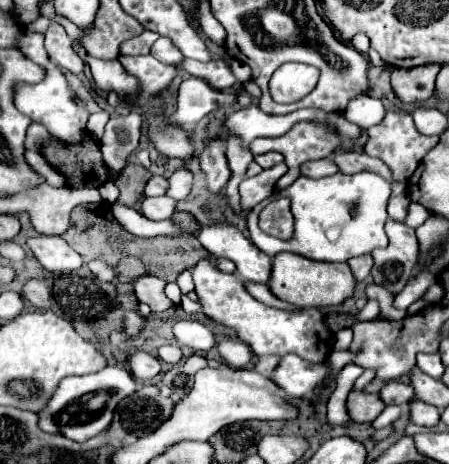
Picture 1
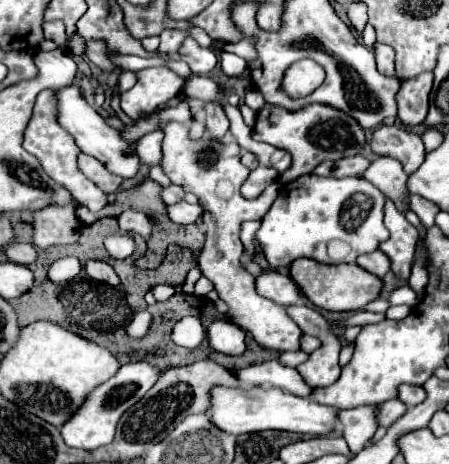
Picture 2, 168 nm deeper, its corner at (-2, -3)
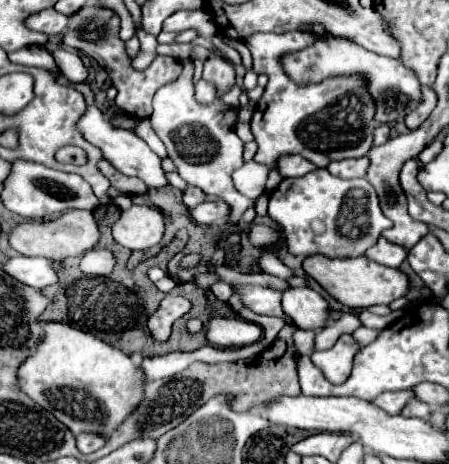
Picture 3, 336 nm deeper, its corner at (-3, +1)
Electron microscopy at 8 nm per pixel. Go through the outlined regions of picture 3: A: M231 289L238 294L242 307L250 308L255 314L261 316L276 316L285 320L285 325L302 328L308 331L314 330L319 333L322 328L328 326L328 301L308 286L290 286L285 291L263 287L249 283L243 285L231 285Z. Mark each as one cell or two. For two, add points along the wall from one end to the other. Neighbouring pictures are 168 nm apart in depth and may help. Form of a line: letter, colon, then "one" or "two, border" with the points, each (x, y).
A: two, border (281, 291), (279, 304), (282, 311), (296, 327)

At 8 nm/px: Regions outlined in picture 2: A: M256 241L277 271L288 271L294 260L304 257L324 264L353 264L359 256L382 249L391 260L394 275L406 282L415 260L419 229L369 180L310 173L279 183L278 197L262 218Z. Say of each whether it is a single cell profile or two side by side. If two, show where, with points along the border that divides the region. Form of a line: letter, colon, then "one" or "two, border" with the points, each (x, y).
A: two, border (387, 199), (383, 205), (382, 221), (388, 231), (388, 236), (378, 246), (379, 248)

